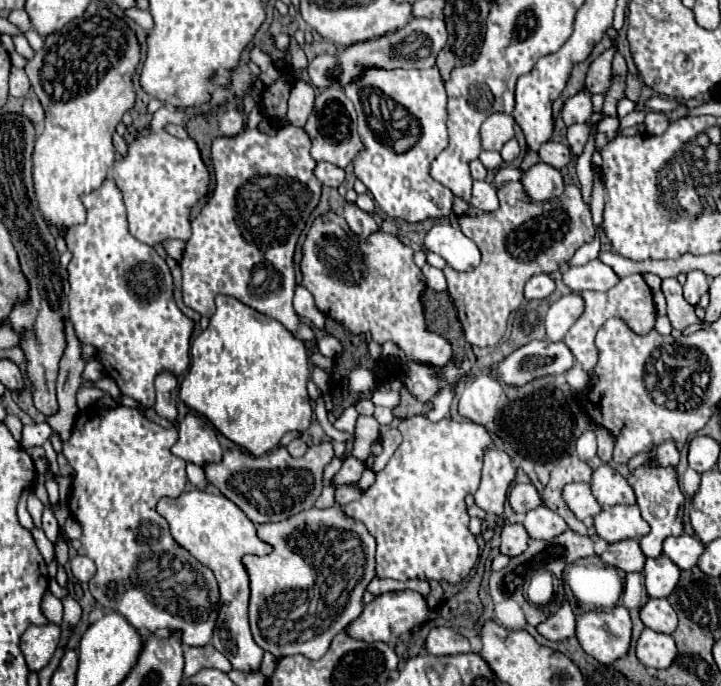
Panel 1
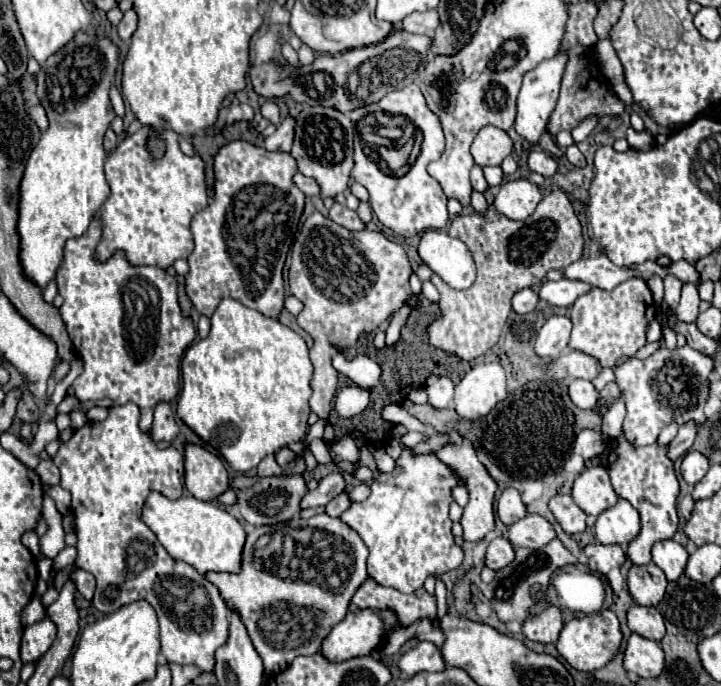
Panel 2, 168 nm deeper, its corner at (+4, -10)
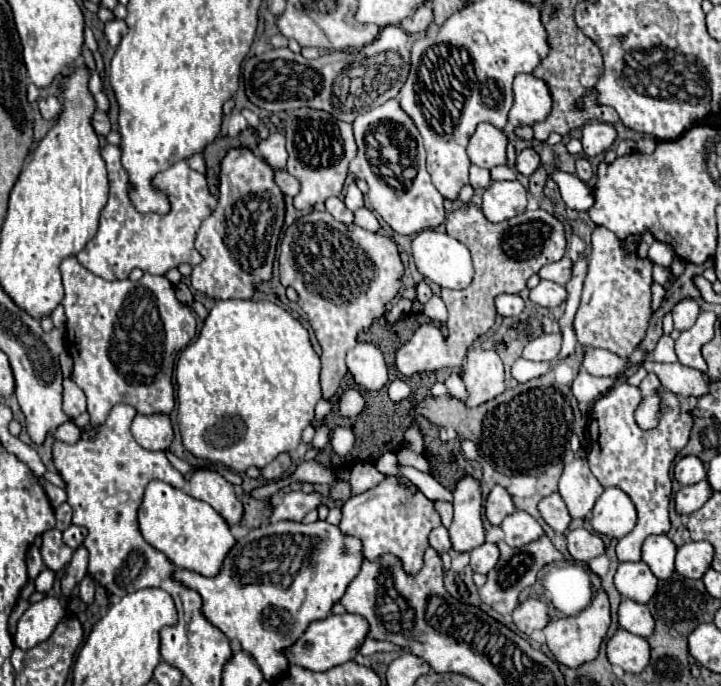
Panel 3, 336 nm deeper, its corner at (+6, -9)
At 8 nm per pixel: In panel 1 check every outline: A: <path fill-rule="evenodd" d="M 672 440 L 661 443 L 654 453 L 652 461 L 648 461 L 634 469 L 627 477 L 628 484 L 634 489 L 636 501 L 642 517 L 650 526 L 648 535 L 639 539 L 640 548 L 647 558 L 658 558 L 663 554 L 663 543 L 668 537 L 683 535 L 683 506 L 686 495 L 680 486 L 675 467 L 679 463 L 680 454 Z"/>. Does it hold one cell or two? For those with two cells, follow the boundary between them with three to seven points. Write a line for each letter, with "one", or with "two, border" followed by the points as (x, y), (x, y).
A: two, border (650, 461), (654, 467), (674, 467)

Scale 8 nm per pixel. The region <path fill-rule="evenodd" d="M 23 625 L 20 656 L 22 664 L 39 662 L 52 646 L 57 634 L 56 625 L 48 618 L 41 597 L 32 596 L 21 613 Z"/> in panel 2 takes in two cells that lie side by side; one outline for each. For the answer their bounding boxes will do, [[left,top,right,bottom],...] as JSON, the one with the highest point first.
[[20,596,47,626],[20,614,57,664]]

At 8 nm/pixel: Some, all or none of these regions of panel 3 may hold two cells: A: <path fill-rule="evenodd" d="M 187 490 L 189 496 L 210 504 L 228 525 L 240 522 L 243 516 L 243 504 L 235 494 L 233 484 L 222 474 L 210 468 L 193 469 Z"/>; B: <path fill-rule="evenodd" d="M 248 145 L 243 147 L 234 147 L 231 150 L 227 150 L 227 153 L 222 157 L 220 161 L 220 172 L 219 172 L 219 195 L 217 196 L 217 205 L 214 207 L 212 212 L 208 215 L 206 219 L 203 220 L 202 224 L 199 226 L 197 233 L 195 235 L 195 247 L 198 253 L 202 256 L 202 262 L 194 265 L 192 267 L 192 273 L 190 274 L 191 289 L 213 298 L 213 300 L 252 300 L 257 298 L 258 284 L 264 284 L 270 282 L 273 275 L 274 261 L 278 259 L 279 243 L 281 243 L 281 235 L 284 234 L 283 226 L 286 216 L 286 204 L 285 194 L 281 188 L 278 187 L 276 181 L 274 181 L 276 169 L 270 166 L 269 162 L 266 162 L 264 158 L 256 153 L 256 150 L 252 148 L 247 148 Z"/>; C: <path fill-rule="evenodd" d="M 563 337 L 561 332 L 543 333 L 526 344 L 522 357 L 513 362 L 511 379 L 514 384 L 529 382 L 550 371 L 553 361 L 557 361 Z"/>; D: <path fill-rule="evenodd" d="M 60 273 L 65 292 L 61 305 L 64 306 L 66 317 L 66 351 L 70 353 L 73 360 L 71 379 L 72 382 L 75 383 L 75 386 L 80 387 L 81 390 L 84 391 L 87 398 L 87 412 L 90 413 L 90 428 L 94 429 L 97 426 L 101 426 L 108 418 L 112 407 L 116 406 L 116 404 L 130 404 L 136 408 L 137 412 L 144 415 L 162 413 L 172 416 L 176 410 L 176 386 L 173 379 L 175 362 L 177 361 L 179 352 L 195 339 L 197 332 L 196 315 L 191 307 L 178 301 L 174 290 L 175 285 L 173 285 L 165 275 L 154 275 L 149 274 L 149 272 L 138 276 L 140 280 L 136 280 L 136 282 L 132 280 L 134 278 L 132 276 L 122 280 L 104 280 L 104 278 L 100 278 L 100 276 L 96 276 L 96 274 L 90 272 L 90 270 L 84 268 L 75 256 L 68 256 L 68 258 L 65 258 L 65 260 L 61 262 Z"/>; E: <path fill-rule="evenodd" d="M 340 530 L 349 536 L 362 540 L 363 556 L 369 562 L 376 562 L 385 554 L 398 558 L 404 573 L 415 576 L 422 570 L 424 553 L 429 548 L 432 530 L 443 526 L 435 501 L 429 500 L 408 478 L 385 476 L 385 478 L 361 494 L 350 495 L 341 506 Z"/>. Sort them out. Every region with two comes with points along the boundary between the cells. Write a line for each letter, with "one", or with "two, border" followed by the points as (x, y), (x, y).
A: one
B: one
C: two, border (522, 357), (534, 361), (552, 361)
D: one
E: one

